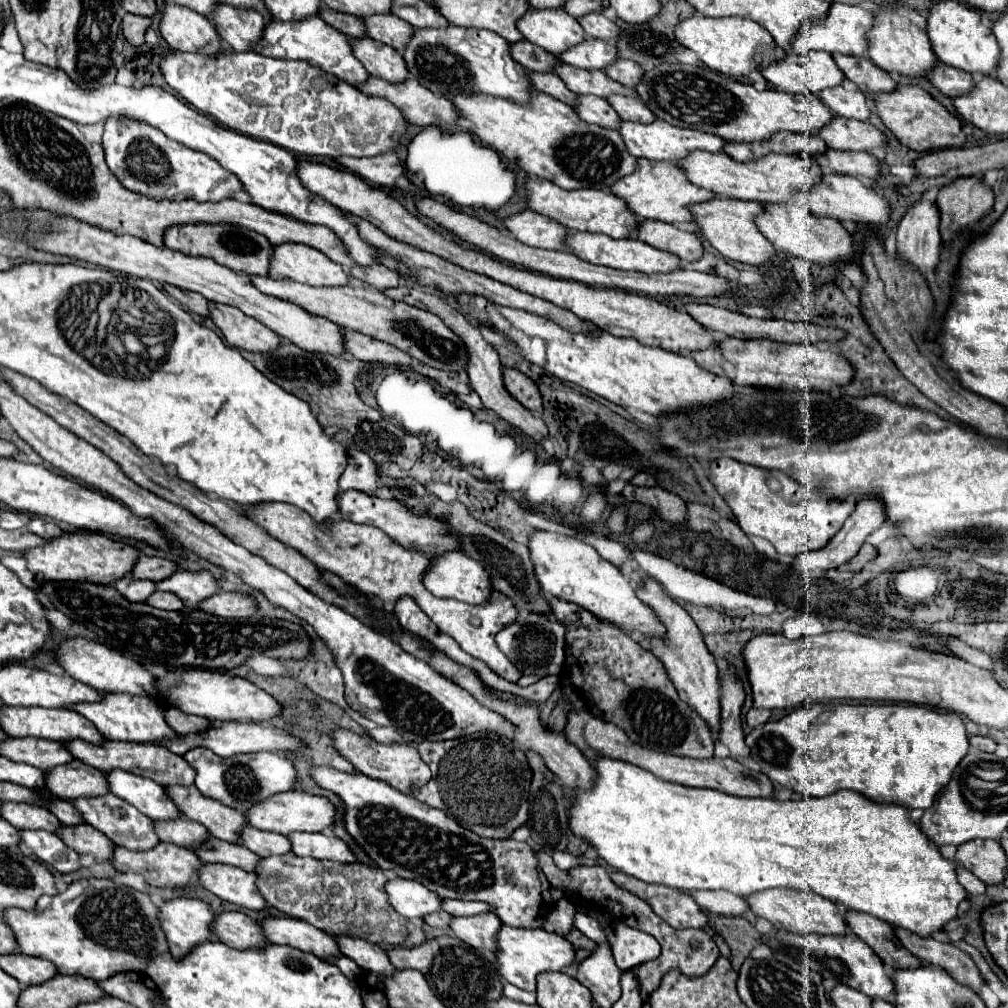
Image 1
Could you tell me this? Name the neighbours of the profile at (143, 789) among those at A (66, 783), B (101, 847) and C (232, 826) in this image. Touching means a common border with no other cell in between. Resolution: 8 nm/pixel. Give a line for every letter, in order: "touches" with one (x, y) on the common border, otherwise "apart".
A: touches (106, 782)
B: apart
C: touches (172, 801)

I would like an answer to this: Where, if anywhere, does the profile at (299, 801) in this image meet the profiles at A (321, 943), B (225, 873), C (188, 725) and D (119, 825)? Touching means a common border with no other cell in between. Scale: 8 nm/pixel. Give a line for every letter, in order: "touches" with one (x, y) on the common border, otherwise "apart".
A: apart
B: apart
C: apart
D: apart

